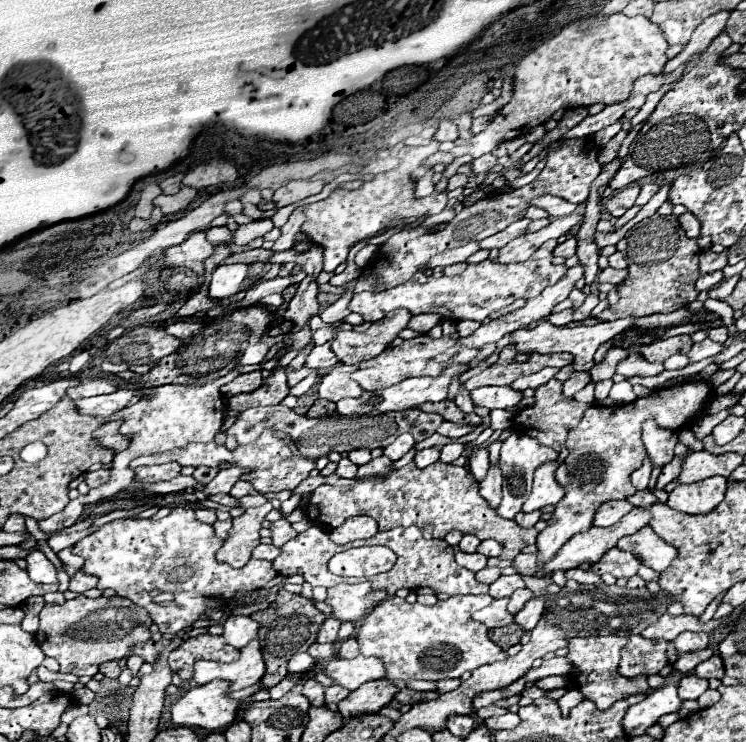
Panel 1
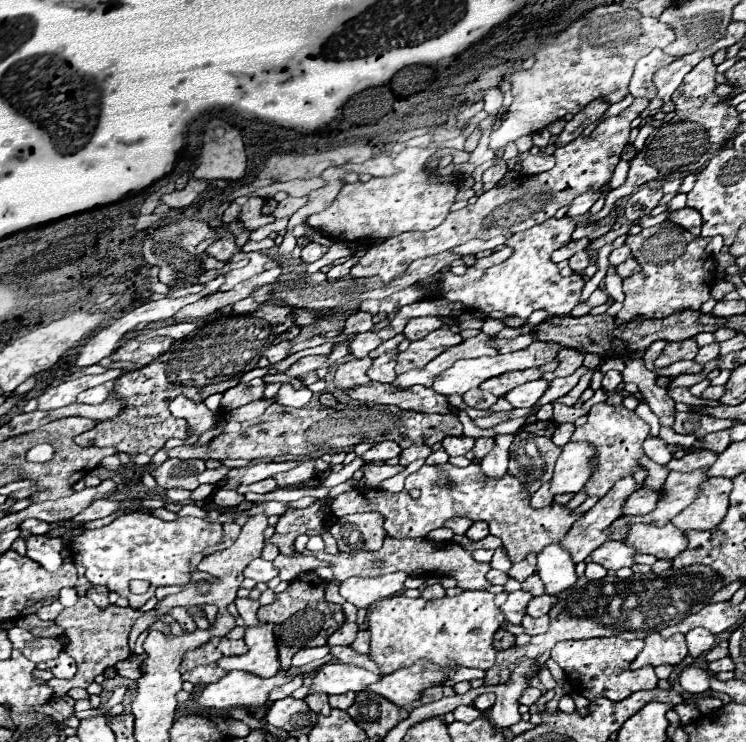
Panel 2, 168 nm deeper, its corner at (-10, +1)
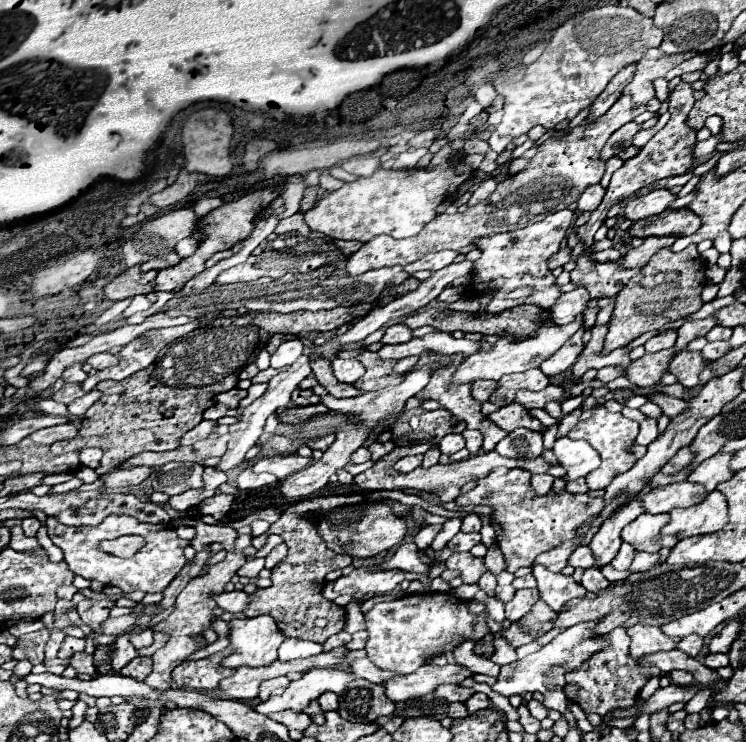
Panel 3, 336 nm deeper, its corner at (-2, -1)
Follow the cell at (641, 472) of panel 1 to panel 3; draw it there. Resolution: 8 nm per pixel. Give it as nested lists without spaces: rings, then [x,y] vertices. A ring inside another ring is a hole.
[[[645,418],[645,420],[641,422],[641,432],[639,432],[639,436],[637,436],[637,444],[649,446],[649,442],[657,438],[657,434],[659,434],[659,430],[657,430],[657,420],[655,420],[655,418]]]

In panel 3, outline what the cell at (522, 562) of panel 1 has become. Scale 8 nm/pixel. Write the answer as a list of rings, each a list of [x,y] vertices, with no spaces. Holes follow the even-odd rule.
[[[501,572],[499,576],[497,576],[497,588],[495,588],[495,592],[493,592],[493,596],[497,598],[497,600],[501,600],[501,602],[509,602],[511,598],[513,598],[513,594],[515,594],[515,588],[513,588],[513,574],[511,572]]]

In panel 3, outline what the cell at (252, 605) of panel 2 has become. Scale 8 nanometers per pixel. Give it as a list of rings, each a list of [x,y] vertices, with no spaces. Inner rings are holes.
[[[233,590],[233,592],[221,592],[213,594],[217,606],[221,606],[227,612],[243,612],[243,606],[247,606],[249,596],[243,590]]]

